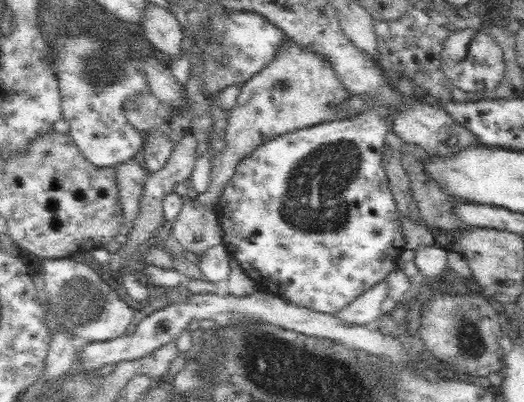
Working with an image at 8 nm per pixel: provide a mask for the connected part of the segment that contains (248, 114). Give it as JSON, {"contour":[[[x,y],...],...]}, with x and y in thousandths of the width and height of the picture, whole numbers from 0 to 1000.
{"contour":[[[548,95],[525,149],[462,209],[460,234],[435,279],[433,318],[426,333],[429,363],[405,388],[399,470],[376,485],[380,505],[410,530],[429,460],[448,433],[462,393],[529,338],[622,301],[668,296],[658,279],[645,274],[666,249],[660,211],[649,201],[624,142]]]}

